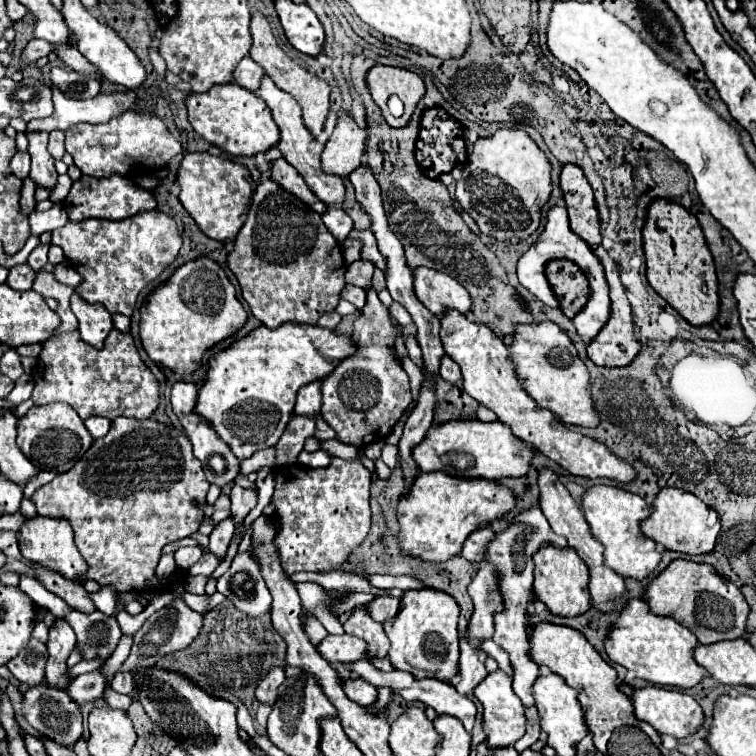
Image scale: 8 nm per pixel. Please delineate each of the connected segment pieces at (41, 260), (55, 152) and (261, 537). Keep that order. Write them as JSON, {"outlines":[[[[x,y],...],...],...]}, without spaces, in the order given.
{"outlines":[[[[39,244],[38,247],[30,253],[30,257],[28,257],[28,265],[30,265],[35,272],[42,270],[48,263],[49,247],[49,244]]],[[[50,131],[48,151],[54,159],[62,159],[62,155],[64,155],[64,131]]],[[[260,515],[252,523],[252,545],[254,547],[260,547],[262,543],[270,543],[274,539],[274,535],[276,535],[276,529],[266,515]]]]}

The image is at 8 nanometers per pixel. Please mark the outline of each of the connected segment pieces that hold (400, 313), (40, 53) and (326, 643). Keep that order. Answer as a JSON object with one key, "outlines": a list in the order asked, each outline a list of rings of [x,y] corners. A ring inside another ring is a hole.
{"outlines":[[[[394,301],[394,303],[390,305],[390,309],[388,309],[388,311],[390,311],[390,315],[392,315],[392,317],[402,325],[402,327],[406,327],[406,325],[410,325],[410,323],[412,323],[410,313],[408,313],[400,303],[396,303],[396,301]]],[[[32,39],[32,41],[24,47],[24,51],[22,51],[22,55],[20,55],[20,63],[22,63],[22,65],[30,65],[30,63],[38,61],[40,57],[46,57],[50,51],[52,51],[50,43],[46,43],[46,41],[42,41],[42,39]]],[[[328,635],[322,643],[316,645],[316,649],[330,663],[336,663],[336,661],[348,663],[348,661],[364,659],[366,643],[362,639],[350,637],[350,635],[338,635],[338,637]]]]}

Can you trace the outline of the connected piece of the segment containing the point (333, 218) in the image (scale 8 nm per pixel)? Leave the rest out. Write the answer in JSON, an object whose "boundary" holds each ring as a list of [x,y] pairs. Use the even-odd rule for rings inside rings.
{"boundary":[[[330,207],[322,215],[322,221],[328,227],[328,231],[334,235],[334,239],[338,239],[340,243],[346,239],[346,235],[352,229],[352,219],[342,209],[336,209],[336,207]]]}

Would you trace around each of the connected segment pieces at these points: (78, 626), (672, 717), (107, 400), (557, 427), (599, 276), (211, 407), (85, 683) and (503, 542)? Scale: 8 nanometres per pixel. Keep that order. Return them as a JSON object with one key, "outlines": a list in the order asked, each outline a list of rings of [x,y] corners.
{"outlines":[[[[72,611],[66,621],[78,637],[76,649],[80,651],[82,659],[92,659],[94,655],[98,655],[98,659],[108,659],[122,637],[116,613],[104,615],[102,611],[94,611],[84,615],[82,611]]],[[[648,685],[648,687],[640,687],[640,689],[634,689],[632,693],[632,705],[634,705],[634,715],[636,719],[640,721],[646,721],[650,723],[658,733],[666,733],[670,737],[688,737],[692,735],[702,719],[704,719],[704,713],[702,713],[702,707],[686,693],[680,693],[680,691],[674,691],[674,689],[664,689],[664,687],[656,687],[656,685]]],[[[112,329],[104,347],[96,349],[82,341],[78,331],[70,331],[66,335],[54,335],[42,345],[30,399],[34,405],[48,405],[56,401],[68,403],[82,421],[94,415],[110,421],[120,415],[148,419],[158,407],[158,381],[140,359],[130,333]]],[[[446,311],[446,315],[440,315],[440,325],[442,325],[440,339],[444,351],[462,369],[464,391],[470,397],[474,397],[480,405],[494,411],[498,421],[508,425],[518,439],[530,443],[534,449],[542,451],[546,457],[562,465],[572,475],[582,475],[590,479],[608,477],[616,481],[632,481],[636,477],[636,471],[632,469],[630,463],[612,455],[602,443],[582,433],[570,431],[548,409],[540,409],[534,403],[534,399],[530,399],[530,395],[522,389],[522,385],[514,377],[514,365],[508,359],[506,345],[494,335],[494,331],[490,331],[490,327],[474,323],[458,311]]],[[[554,205],[554,207],[548,209],[544,231],[540,233],[538,241],[520,257],[520,261],[518,261],[518,273],[516,273],[518,281],[524,285],[524,277],[534,277],[534,273],[542,275],[542,269],[544,269],[544,265],[550,259],[570,259],[578,267],[582,267],[584,275],[588,277],[590,289],[592,289],[590,291],[590,299],[588,299],[590,307],[592,307],[592,321],[600,321],[600,329],[602,329],[604,323],[608,321],[608,315],[610,315],[610,297],[608,297],[608,285],[606,285],[606,279],[604,279],[602,265],[598,263],[598,257],[590,251],[590,247],[578,235],[572,233],[572,229],[568,227],[568,213],[560,205]]],[[[286,323],[278,329],[268,329],[260,325],[254,331],[250,331],[246,337],[234,341],[230,347],[210,357],[204,383],[198,389],[194,413],[212,425],[216,435],[232,449],[232,453],[238,459],[246,459],[254,451],[278,443],[280,435],[284,433],[290,421],[290,413],[294,409],[298,389],[314,379],[324,379],[328,373],[334,371],[334,367],[342,359],[346,359],[352,353],[354,353],[354,343],[350,341],[350,335],[340,335],[336,331],[328,331],[316,325],[306,327],[298,323]]],[[[100,671],[78,675],[78,677],[74,677],[74,683],[70,683],[70,687],[66,687],[66,693],[70,697],[74,697],[78,705],[94,703],[104,693],[104,677]]],[[[532,503],[528,509],[522,509],[514,519],[508,521],[506,529],[502,533],[496,533],[494,539],[486,545],[484,561],[494,565],[496,577],[498,577],[498,589],[502,597],[504,609],[494,615],[494,643],[500,645],[508,655],[514,669],[514,683],[512,689],[520,697],[524,709],[534,705],[532,699],[532,683],[538,677],[538,665],[528,657],[528,641],[526,641],[526,607],[532,599],[532,581],[534,581],[534,561],[532,555],[542,547],[542,543],[552,543],[560,547],[568,547],[564,537],[558,537],[552,529],[548,519],[544,517],[538,503]]]]}

